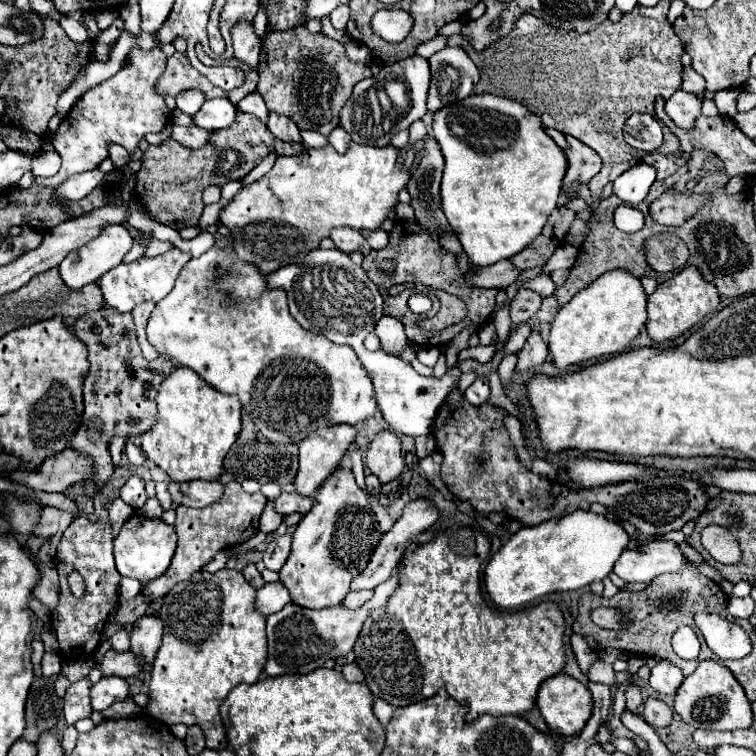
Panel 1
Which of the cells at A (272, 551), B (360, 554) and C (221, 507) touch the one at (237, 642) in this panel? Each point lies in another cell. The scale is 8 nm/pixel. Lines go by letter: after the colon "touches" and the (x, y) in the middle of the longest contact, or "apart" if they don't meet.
A: apart
B: apart
C: touches (181, 581)

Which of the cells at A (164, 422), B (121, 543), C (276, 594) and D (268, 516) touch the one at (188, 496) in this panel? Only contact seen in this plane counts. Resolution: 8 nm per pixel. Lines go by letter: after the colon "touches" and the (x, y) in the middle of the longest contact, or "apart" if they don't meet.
A: touches (193, 480)
B: apart
C: apart
D: apart

